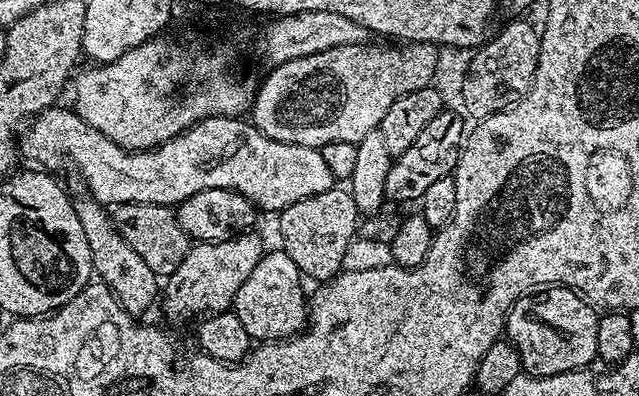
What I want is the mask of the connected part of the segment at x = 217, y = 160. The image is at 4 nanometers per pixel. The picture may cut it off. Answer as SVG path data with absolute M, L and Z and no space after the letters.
M55 104L49 109L44 109L24 126L19 137L20 156L24 160L26 157L27 160L34 161L37 164L34 166L45 171L57 171L53 169L70 165L85 180L85 185L89 188L86 189L88 196L106 207L131 203L176 207L181 202L191 199L191 195L199 195L199 191L234 189L258 210L280 211L291 207L291 203L299 203L299 199L323 195L323 191L334 188L335 185L335 179L323 160L320 148L279 143L263 135L263 131L259 131L256 125L241 117L208 117L155 149L130 151L107 139L103 131L95 131L95 127L91 127L91 123L87 123L87 119L80 117L72 108L61 108L60 104Z

